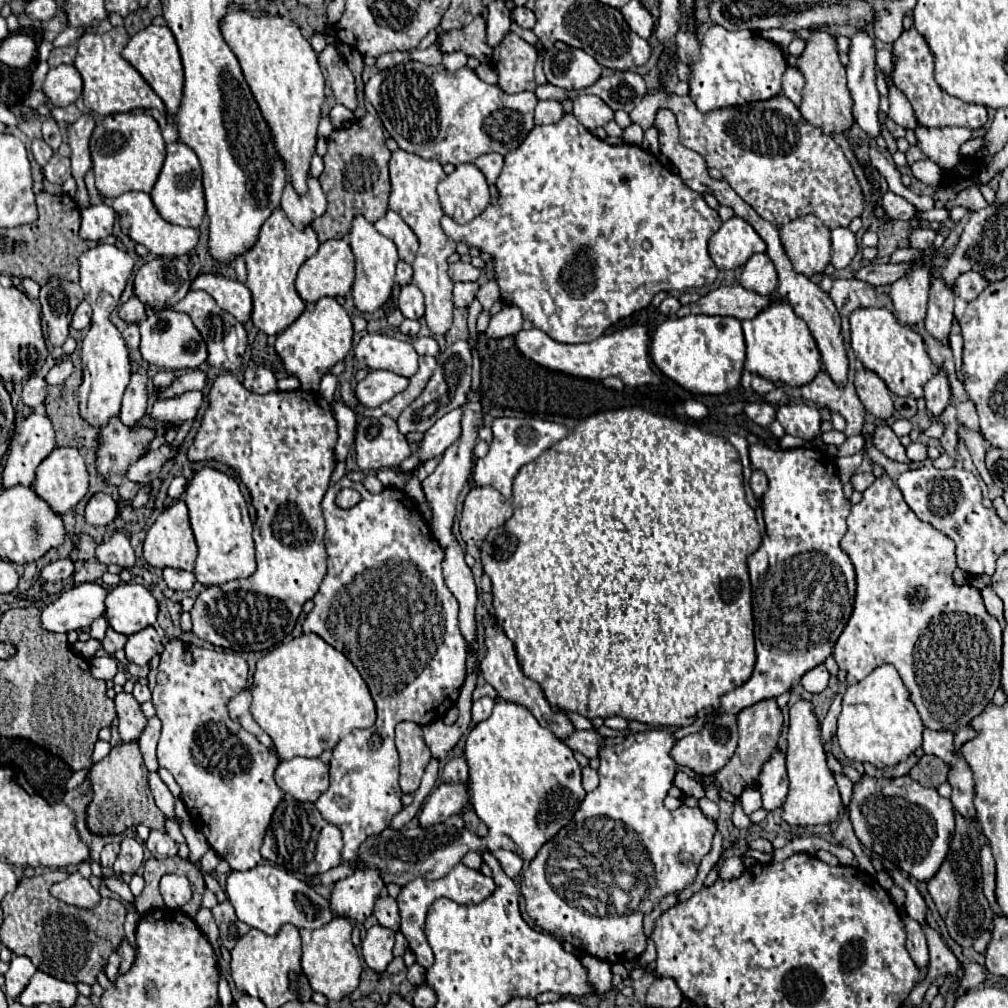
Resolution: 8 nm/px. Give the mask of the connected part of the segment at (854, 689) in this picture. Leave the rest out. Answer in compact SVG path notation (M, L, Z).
M891 664L875 668L859 684L847 686L843 694L843 710L837 724L837 740L843 754L855 762L869 762L873 766L893 766L905 760L921 746L923 722L915 704L911 704L907 686Z

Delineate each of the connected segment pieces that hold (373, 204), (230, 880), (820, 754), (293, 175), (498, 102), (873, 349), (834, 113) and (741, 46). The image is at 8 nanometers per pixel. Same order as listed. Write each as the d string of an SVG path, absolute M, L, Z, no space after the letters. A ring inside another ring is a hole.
M365 114L361 120L355 120L349 128L341 128L341 130L335 130L329 138L329 150L323 158L325 162L325 170L319 178L321 182L321 188L323 192L327 194L327 212L313 222L313 228L319 236L319 242L327 242L327 240L341 240L345 234L347 234L347 228L349 228L349 222L357 216L357 214L363 214L369 222L375 222L379 220L381 216L385 216L387 212L387 202L389 202L389 194L391 194L391 180L389 180L389 158L391 158L391 152L389 148L385 146L385 134L383 134L383 126L381 122L371 116L371 114Z
M259 864L245 872L231 872L227 876L225 886L227 898L235 908L235 914L241 922L245 922L251 928L257 928L269 936L275 936L283 924L293 924L299 930L301 928L321 928L323 924L329 924L337 918L337 914L331 910L329 898L315 892L313 886L307 882L295 878L293 874L273 866L273 864Z
M799 700L789 710L789 746L787 746L787 774L789 774L789 794L783 802L783 820L791 826L821 826L839 820L843 802L837 784L827 768L823 740L819 724L813 716L813 706Z
M229 12L221 22L221 34L235 52L243 76L271 128L275 150L285 164L287 178L299 196L307 194L309 164L315 154L321 104L325 102L325 80L317 54L301 30L283 16L251 16L251 12Z
M407 62L387 70L377 72L365 84L365 96L377 110L385 130L391 138L403 148L405 152L419 154L425 160L439 160L441 164L461 164L461 162L475 162L481 154L497 152L507 154L517 148L523 138L531 132L533 124L533 110L537 98L533 92L521 94L505 94L499 86L485 84L469 66L449 72L443 64L425 66L421 62Z
M857 308L849 316L851 348L865 368L873 370L895 396L921 398L925 382L933 376L933 362L919 332L903 326L887 308Z
M811 30L813 34L805 40L805 50L801 56L797 56L797 70L805 78L803 86L803 100L801 100L801 116L821 128L825 134L833 132L845 132L853 126L853 116L851 116L851 106L853 100L847 90L847 80L845 80L845 66L839 60L839 50L837 42L831 34L823 30Z
M711 26L701 40L701 58L691 64L689 96L699 112L767 100L781 92L781 76L785 66L781 48L763 40L759 34L751 30L729 32L721 26Z

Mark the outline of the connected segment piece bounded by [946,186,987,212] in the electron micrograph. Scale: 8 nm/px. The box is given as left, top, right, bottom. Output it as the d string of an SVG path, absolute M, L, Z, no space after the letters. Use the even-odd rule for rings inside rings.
M971 186L971 188L959 192L957 198L946 203L946 208L948 210L951 210L951 208L956 206L963 206L963 208L967 208L967 210L973 212L973 210L981 210L981 208L985 208L987 202L985 202L985 198L981 196L979 188L977 188L977 186Z

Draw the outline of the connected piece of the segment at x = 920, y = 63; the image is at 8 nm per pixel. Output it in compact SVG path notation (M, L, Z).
M905 30L901 38L893 44L893 54L897 54L897 64L893 72L895 86L907 96L911 102L919 126L925 128L943 128L943 126L965 126L971 130L979 130L987 122L987 108L977 104L967 104L951 94L947 94L933 78L933 56L925 38L915 30Z

